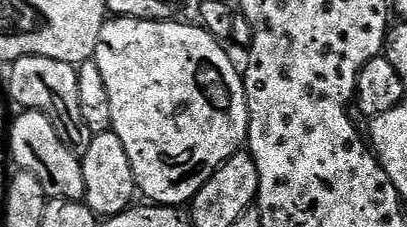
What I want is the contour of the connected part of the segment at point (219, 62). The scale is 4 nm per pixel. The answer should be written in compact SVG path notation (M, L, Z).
M110 18L101 27L99 41L93 50L91 62L99 69L100 76L103 77L103 89L107 91L107 105L111 113L110 128L119 137L123 149L127 155L127 161L133 174L133 182L136 190L146 195L148 202L153 205L163 207L180 208L188 204L197 196L199 189L209 178L217 172L217 168L242 150L249 134L249 110L245 104L245 89L242 76L233 68L233 63L229 60L229 55L224 51L222 44L214 35L207 33L204 27L189 23L177 23L178 21L139 21L138 19Z

